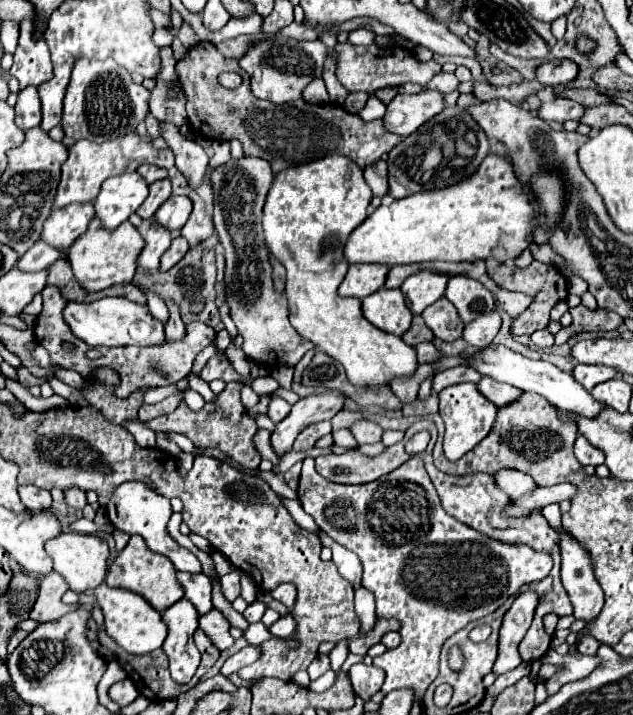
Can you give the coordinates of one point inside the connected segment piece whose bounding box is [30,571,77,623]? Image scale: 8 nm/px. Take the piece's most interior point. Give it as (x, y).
(51, 587)

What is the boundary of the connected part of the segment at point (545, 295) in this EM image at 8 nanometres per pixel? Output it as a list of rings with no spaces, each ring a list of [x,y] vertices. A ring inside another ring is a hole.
[[[532,261],[528,267],[516,267],[514,263],[500,263],[490,277],[504,289],[514,289],[514,291],[522,291],[526,295],[532,297],[530,309],[526,309],[518,319],[512,321],[512,335],[532,335],[536,329],[546,329],[550,323],[550,311],[556,303],[562,301],[562,295],[558,293],[558,283],[562,283],[562,273],[558,271],[558,267],[554,265],[546,265],[540,261]]]

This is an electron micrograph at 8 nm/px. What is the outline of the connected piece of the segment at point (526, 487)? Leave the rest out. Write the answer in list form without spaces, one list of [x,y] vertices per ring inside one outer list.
[[[500,469],[492,477],[494,483],[506,491],[506,495],[512,495],[510,499],[518,499],[520,495],[526,495],[528,491],[534,491],[538,487],[530,475],[516,469]]]

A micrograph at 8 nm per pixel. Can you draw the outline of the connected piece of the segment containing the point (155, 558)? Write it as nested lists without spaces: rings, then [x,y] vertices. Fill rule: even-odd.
[[[132,535],[128,545],[120,551],[120,555],[114,559],[114,563],[108,569],[106,575],[106,585],[108,587],[120,587],[120,589],[128,589],[132,593],[142,595],[156,611],[166,611],[170,605],[174,605],[178,599],[184,597],[182,587],[176,581],[176,569],[174,565],[158,553],[152,553],[144,539],[140,535]]]

